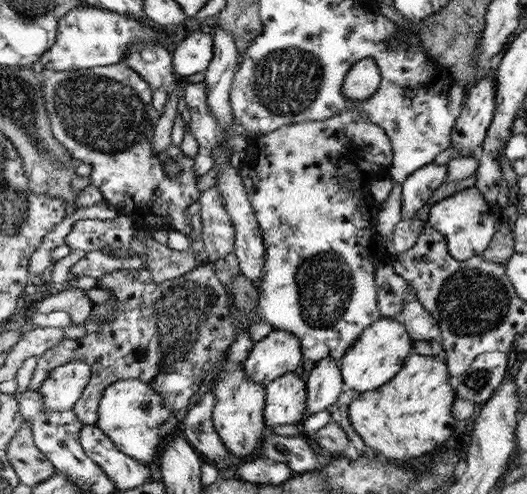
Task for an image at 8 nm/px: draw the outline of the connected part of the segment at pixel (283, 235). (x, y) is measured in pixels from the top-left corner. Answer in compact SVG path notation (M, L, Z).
M374 58L360 60L348 71L343 82L343 92L346 93L348 101L350 101L350 108L346 108L344 112L340 112L340 115L334 116L329 120L297 123L281 127L277 131L264 133L252 140L250 146L244 150L242 157L236 159L247 196L250 204L252 204L253 211L256 213L256 220L263 243L266 246L262 279L260 279L260 287L257 290L258 301L256 301L254 314L264 318L264 321L274 329L292 332L293 335L299 337L300 344L303 347L303 358L313 362L327 358L334 358L334 360L339 361L347 354L347 351L350 350L356 339L360 338L364 330L367 330L372 323L375 323L382 316L379 312L379 288L376 284L377 268L379 268L380 261L387 260L390 257L377 232L370 226L370 222L366 222L363 219L363 212L361 211L362 199L365 199L367 187L369 187L371 182L390 176L389 170L393 165L394 159L391 139L387 136L385 130L374 124L374 121L370 120L370 117L366 116L366 113L361 109L361 106L379 90L381 82L379 65L376 64Z

